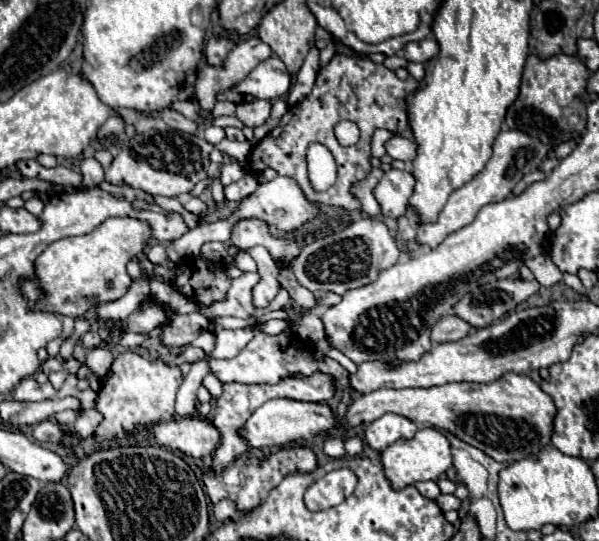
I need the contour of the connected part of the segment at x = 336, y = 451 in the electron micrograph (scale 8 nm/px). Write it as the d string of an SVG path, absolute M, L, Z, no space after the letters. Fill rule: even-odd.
M332 433L324 441L324 453L330 457L342 457L344 453L344 439L338 433Z

